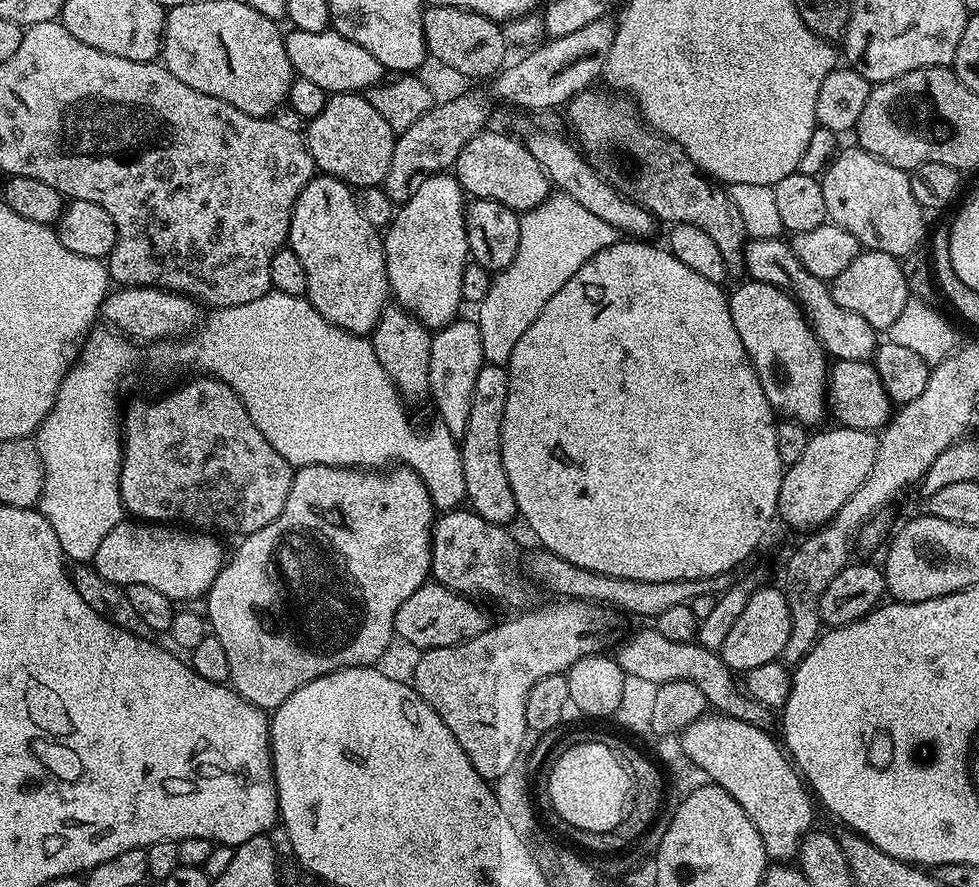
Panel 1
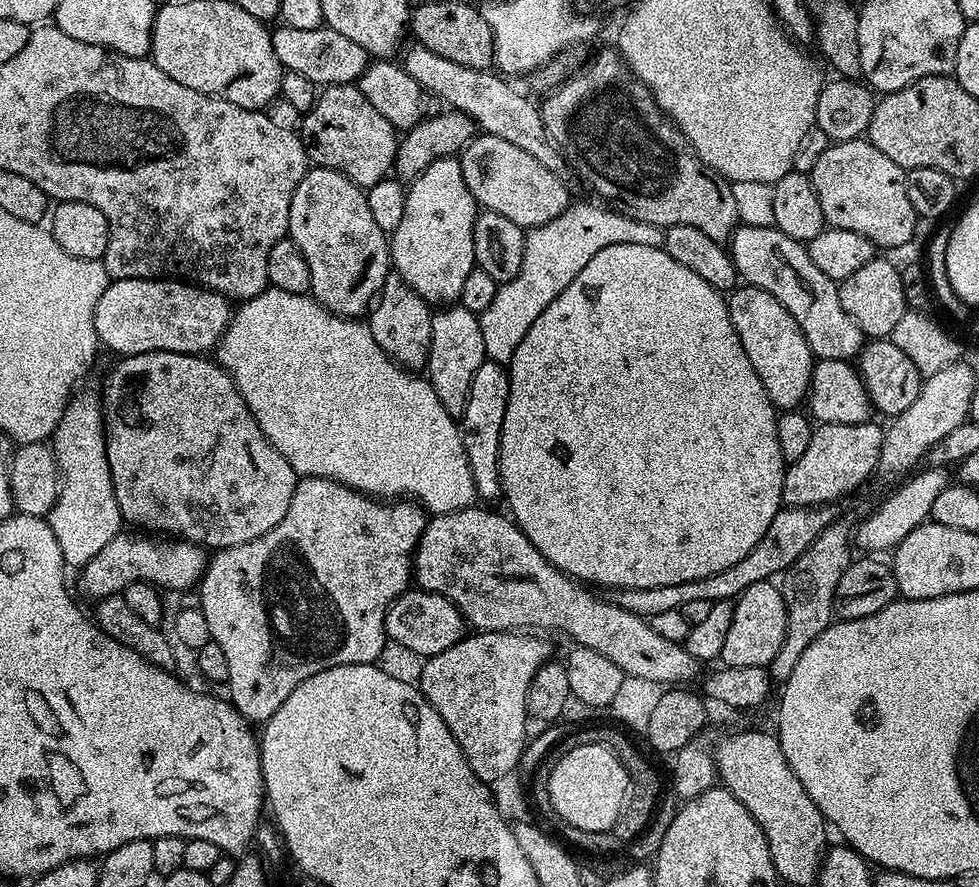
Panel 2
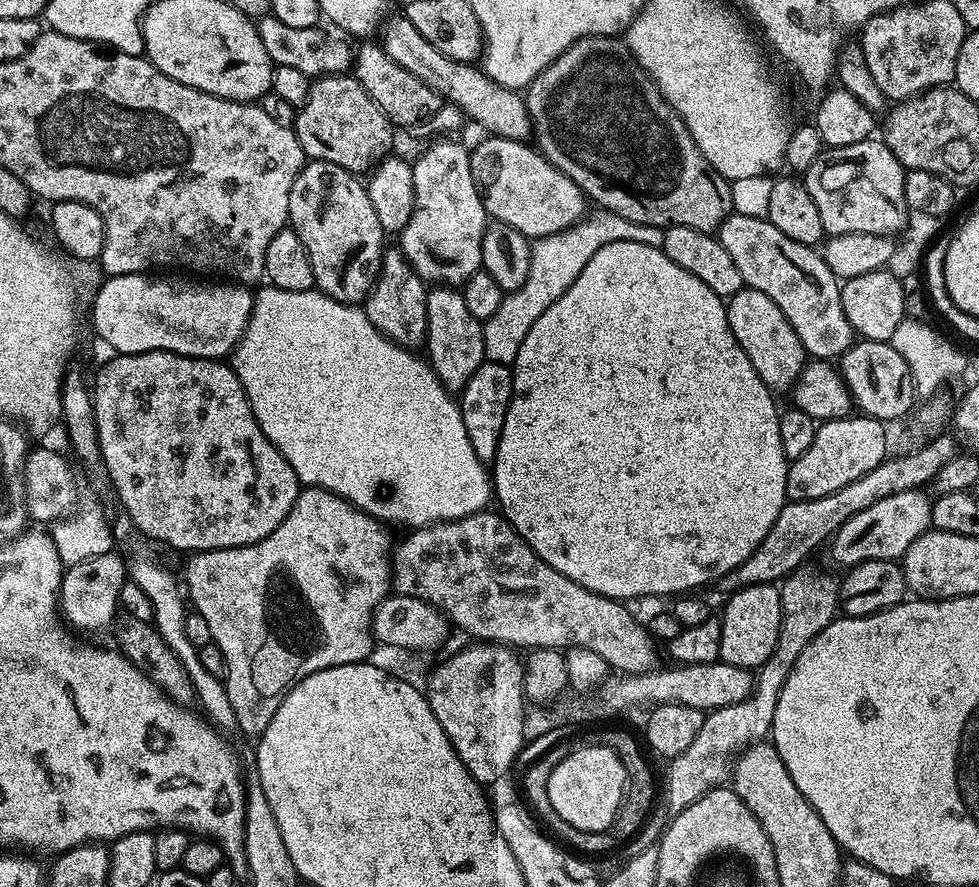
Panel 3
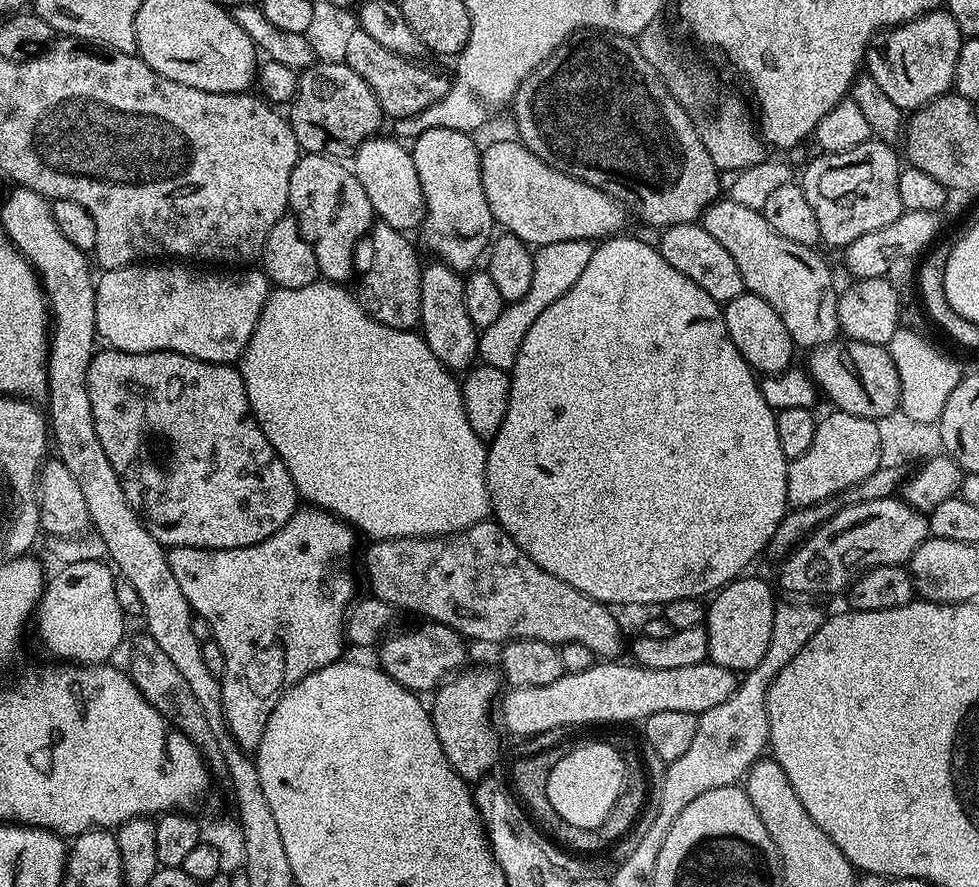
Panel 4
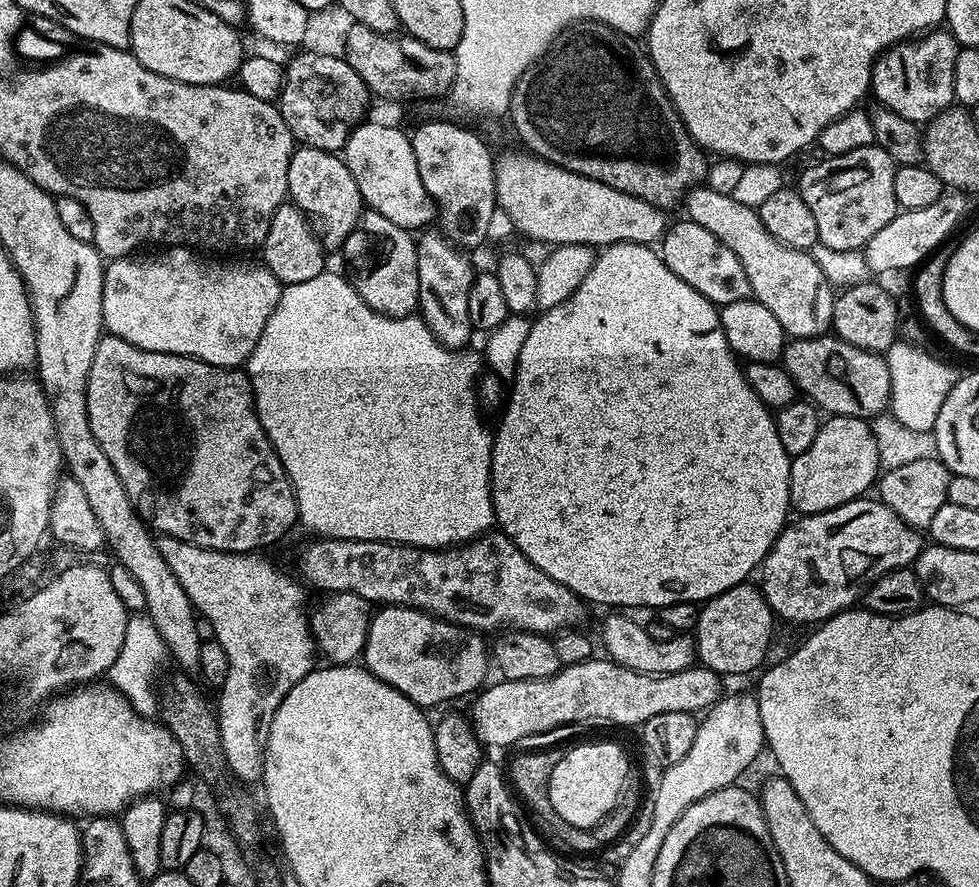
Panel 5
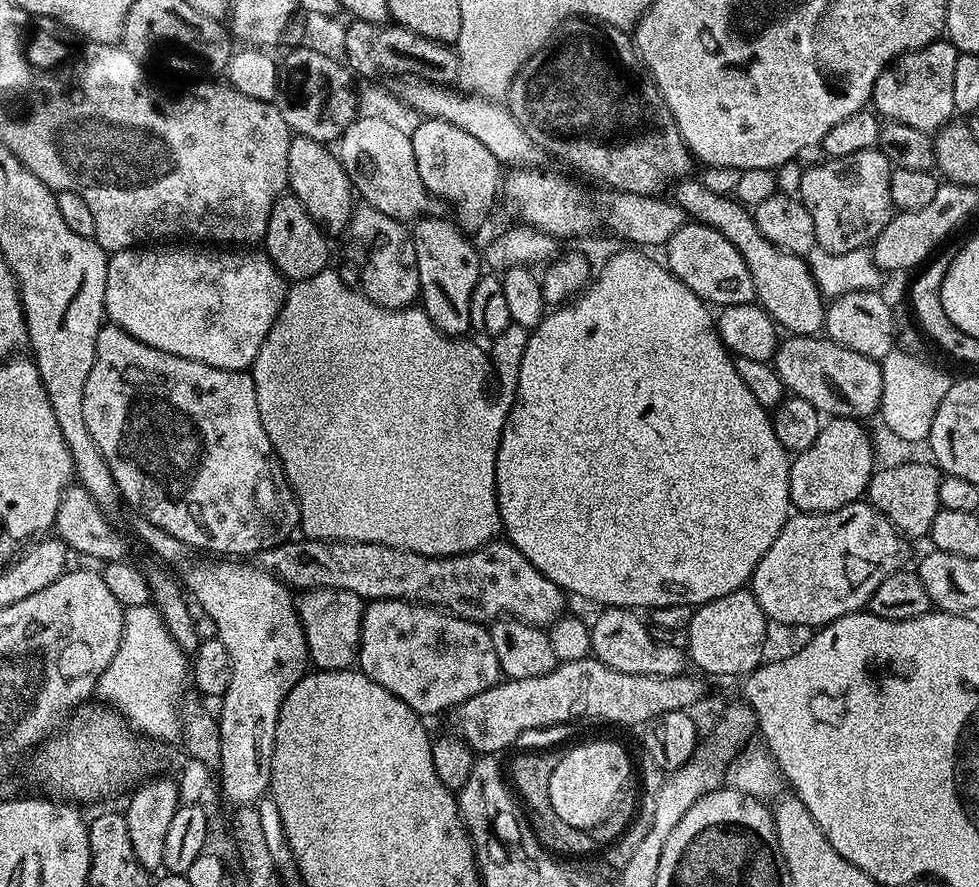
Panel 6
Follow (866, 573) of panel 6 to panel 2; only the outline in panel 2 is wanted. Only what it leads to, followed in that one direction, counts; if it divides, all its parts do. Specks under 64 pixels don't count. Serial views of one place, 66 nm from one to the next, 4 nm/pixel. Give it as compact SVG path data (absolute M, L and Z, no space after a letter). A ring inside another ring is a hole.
M925 467L925 472L917 471L909 475L907 479L899 485L897 492L892 492L864 521L854 528L854 544L857 549L865 548L868 554L884 554L889 550L894 550L914 530L919 524L925 523L932 515L934 498L942 494L950 483L948 477L949 469L947 467Z

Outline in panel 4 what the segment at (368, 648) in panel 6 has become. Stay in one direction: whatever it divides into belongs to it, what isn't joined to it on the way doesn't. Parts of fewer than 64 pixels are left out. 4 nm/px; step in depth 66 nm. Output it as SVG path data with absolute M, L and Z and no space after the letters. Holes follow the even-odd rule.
M424 622L421 625L421 628L416 628L413 632L400 632L397 636L389 635L379 645L381 648L378 660L379 667L384 669L387 676L397 680L409 692L417 694L425 694L424 692L428 691L431 693L453 673L469 663L467 648L469 645L459 632L455 632L450 626L435 622Z

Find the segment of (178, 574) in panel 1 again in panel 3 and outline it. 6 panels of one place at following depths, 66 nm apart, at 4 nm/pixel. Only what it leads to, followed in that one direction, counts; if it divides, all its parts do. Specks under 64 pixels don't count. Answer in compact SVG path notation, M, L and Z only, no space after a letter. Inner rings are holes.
M113 550L98 554L98 558L86 558L86 562L65 567L64 577L60 580L58 608L62 613L63 623L71 626L77 633L100 632L104 628L104 616L112 618L117 615L120 591L126 583L126 560L118 552Z

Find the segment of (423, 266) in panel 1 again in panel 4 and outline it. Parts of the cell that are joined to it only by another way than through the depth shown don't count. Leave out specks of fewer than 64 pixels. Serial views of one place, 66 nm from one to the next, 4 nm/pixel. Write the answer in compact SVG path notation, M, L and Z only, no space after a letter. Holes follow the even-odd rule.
M439 128L426 130L426 134L410 144L414 170L418 170L418 182L422 182L426 202L422 225L424 244L461 274L475 269L479 260L481 263L494 236L492 211L482 188L481 149L472 140L475 139L467 132Z

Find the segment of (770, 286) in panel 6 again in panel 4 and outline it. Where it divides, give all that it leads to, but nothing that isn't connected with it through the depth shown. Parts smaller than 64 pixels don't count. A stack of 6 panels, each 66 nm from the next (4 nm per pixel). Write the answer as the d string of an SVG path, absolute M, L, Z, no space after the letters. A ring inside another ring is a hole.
M730 198L715 200L705 210L702 223L712 237L726 246L730 258L734 258L745 289L774 306L774 314L782 318L782 326L786 326L797 349L811 350L837 339L840 332L836 309L838 287L816 248L798 246L798 242L782 238L766 222L763 211L750 210L750 206L741 206Z

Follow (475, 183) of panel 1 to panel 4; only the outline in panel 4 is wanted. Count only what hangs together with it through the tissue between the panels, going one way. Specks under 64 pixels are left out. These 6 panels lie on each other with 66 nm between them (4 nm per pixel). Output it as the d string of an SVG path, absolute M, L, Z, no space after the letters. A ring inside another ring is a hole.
M511 138L512 140L496 140L487 149L486 147L480 153L480 169L482 170L482 188L486 190L486 202L492 211L492 219L497 225L500 224L505 233L516 236L523 240L529 246L543 246L550 242L570 242L571 240L591 240L593 242L603 241L605 238L611 238L621 231L620 228L624 224L624 216L626 217L626 209L623 204L619 204L617 200L610 194L606 194L602 190L598 190L594 186L590 186L586 182L582 182L578 178L568 176L558 168L547 164L542 158L534 155L525 144L521 144L519 139Z

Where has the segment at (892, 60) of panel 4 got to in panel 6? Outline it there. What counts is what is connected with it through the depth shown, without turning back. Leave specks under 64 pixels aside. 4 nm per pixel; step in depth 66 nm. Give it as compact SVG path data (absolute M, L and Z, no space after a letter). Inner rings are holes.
M941 38L927 44L924 48L917 48L914 52L903 52L900 57L892 61L887 68L878 74L878 82L874 82L874 90L870 101L871 107L884 120L902 122L902 126L914 126L914 130L935 133L953 119L954 106L954 66L958 63L960 53L947 38Z

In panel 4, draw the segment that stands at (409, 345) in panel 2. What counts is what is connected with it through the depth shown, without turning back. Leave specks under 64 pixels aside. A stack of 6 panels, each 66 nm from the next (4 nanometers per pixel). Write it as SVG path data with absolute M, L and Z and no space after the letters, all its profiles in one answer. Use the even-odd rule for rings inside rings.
M373 223L371 240L372 265L360 284L359 302L370 316L382 322L382 326L415 329L419 325L422 310L422 259L416 253L415 246L408 241L411 239L405 233L394 230L394 226Z

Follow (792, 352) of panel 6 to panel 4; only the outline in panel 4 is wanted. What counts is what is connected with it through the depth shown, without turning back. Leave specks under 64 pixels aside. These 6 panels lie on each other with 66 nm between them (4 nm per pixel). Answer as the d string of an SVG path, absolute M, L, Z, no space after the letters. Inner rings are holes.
M845 339L844 344L833 342L823 344L811 349L807 353L808 364L806 371L812 378L813 384L821 393L824 392L833 400L835 407L846 414L861 416L867 420L878 421L884 415L897 411L900 406L900 379L898 378L898 366L894 366L894 358L890 358L887 347L882 344L870 342L858 342L857 340Z

